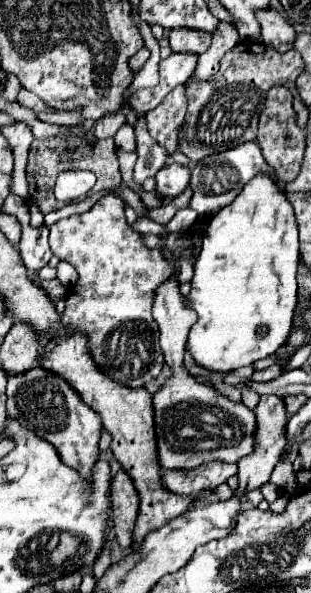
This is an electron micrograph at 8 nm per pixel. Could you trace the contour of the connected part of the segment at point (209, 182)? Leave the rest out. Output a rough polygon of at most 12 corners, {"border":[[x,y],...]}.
{"border":[[257,143],[197,161],[191,173],[199,215],[229,205],[257,173],[277,173]]}

